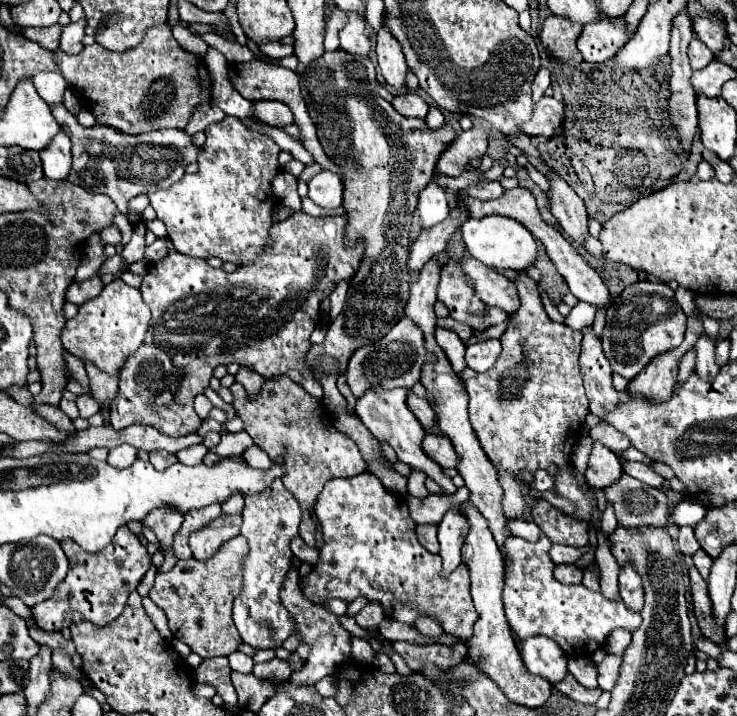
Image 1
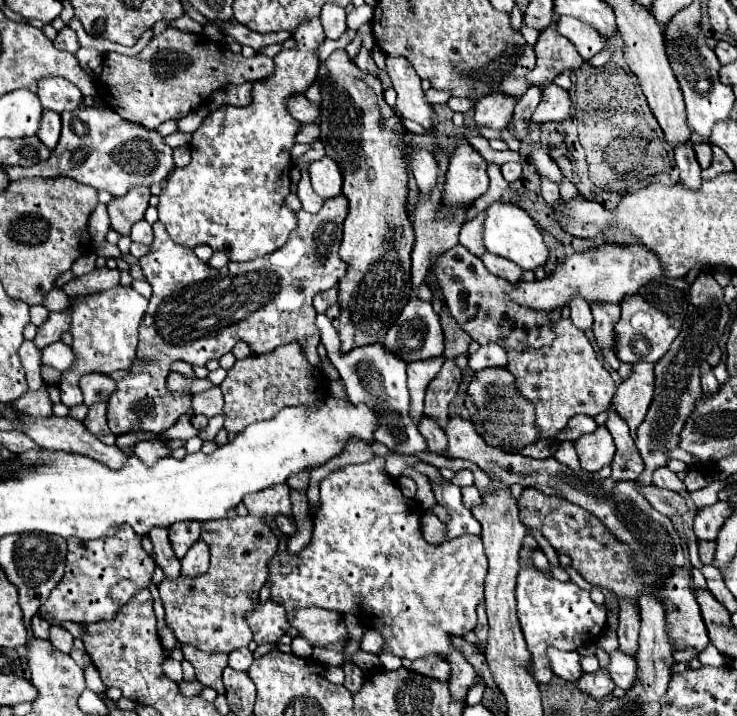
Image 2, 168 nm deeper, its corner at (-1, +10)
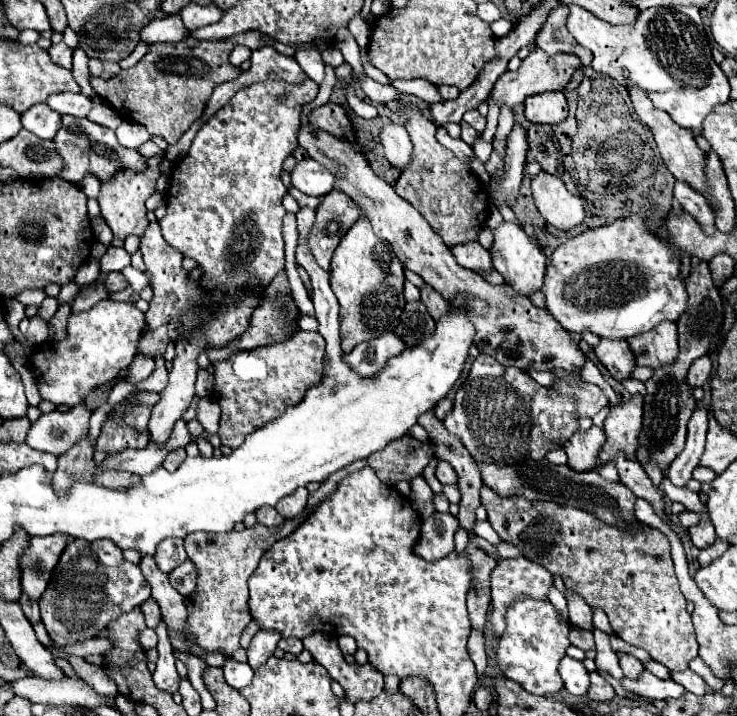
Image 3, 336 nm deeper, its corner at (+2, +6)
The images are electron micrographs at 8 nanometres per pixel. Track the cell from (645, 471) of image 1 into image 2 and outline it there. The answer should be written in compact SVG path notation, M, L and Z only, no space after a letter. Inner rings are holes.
M660 467L656 469L656 473L652 475L652 483L658 485L658 487L666 487L666 489L672 489L676 493L682 493L686 491L684 483L676 477L676 473L672 473L668 467Z

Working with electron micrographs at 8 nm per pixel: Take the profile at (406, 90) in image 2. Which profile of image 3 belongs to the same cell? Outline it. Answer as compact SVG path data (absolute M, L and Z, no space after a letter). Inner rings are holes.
M405 105L405 113L409 117L405 129L413 141L413 161L409 161L409 169L403 169L395 183L397 195L409 201L427 219L433 231L443 237L445 245L477 241L481 227L485 227L489 217L487 185L435 139L437 127L425 115L421 115L417 107Z

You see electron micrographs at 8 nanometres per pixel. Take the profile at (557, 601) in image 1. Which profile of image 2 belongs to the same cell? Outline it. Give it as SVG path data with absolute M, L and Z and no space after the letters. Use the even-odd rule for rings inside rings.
M524 545L520 549L520 559L524 561L524 567L518 573L516 581L516 603L518 603L518 619L520 627L526 639L526 645L532 653L532 669L538 683L546 683L552 677L552 671L548 667L546 649L550 645L564 649L564 651L576 651L578 647L596 641L602 629L606 627L606 605L598 605L590 599L590 593L586 589L580 589L572 581L558 581L548 579L540 569L534 567L532 555L536 547Z

